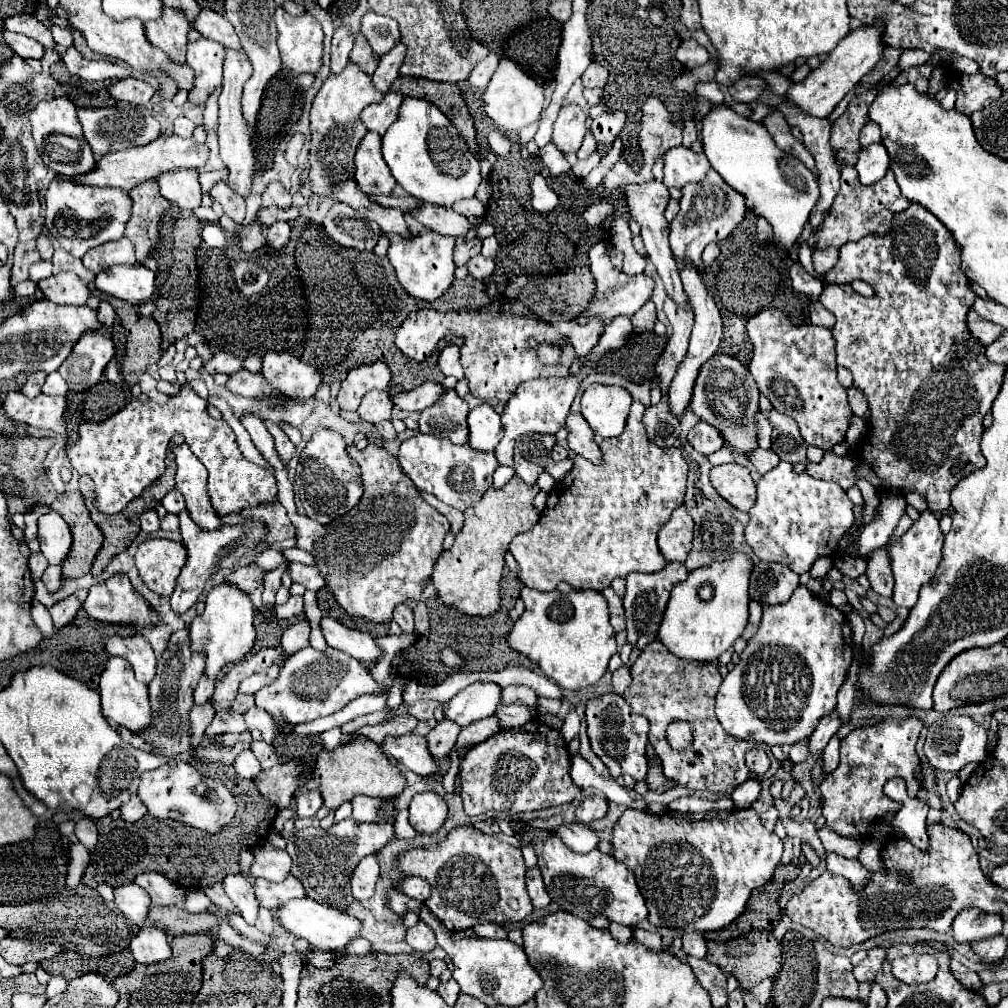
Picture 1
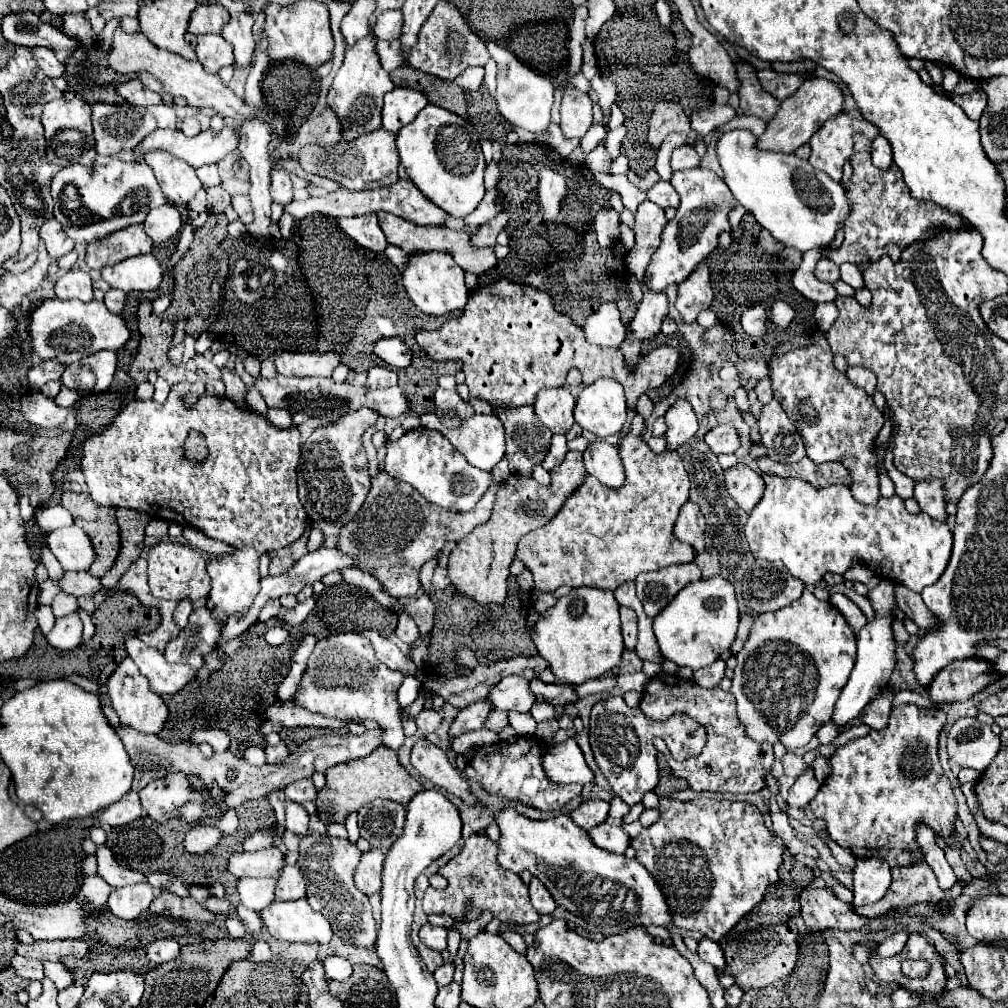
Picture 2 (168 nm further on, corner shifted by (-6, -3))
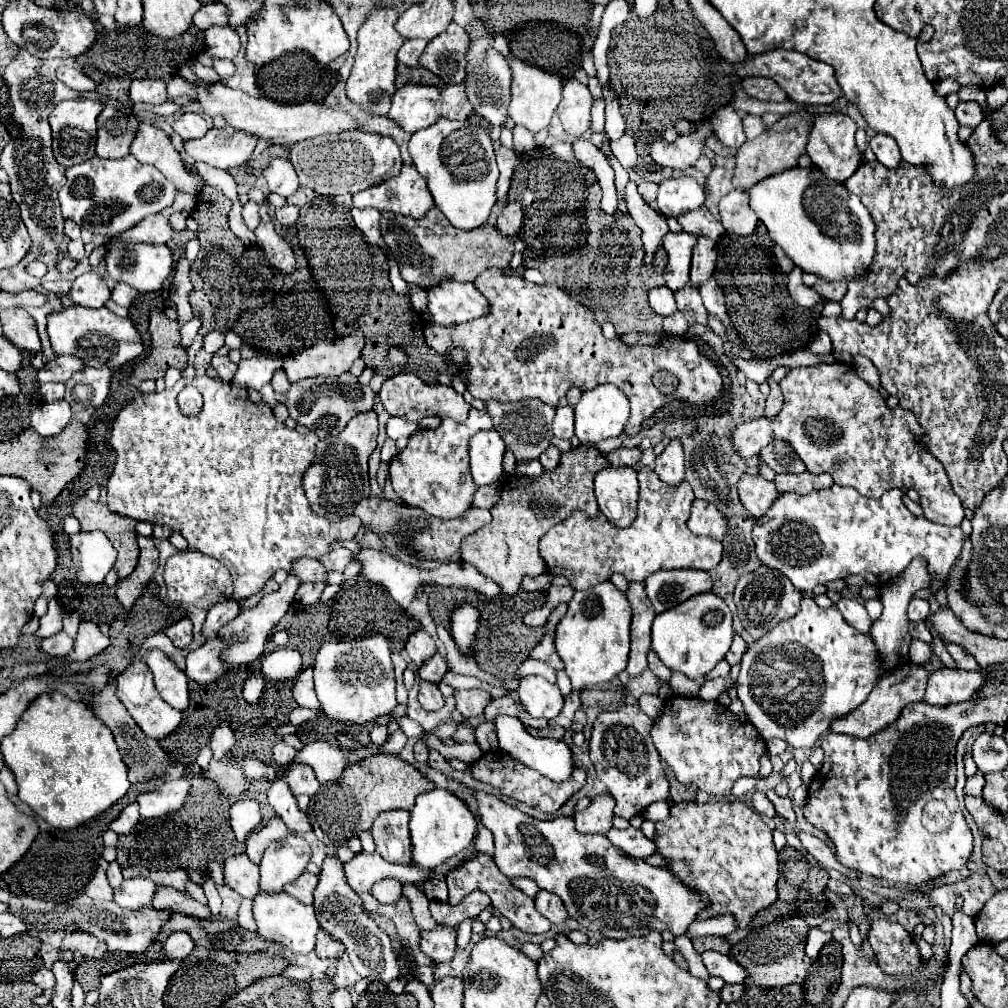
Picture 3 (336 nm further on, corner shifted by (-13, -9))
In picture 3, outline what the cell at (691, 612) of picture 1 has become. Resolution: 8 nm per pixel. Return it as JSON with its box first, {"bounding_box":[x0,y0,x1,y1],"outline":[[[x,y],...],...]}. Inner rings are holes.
{"bounding_box":[652,592,732,678],"outline":[[[704,592],[688,598],[676,608],[658,614],[652,624],[654,652],[670,670],[678,670],[688,678],[700,678],[708,674],[726,656],[732,640],[732,612],[728,604],[714,592]]]}

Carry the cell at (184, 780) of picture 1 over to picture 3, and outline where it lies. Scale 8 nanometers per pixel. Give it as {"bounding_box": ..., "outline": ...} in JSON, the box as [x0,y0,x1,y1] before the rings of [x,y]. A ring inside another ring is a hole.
{"bounding_box":[138,780,190,818],"outline":[[[176,780],[162,784],[160,788],[140,794],[138,804],[140,804],[140,816],[142,818],[162,818],[168,814],[178,812],[188,796],[190,782],[188,780]]]}

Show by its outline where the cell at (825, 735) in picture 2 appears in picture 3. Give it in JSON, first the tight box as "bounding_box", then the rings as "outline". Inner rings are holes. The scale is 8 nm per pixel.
{"bounding_box":[830,662,928,738],"outline":[[[912,662],[900,666],[894,672],[884,674],[878,680],[878,684],[874,686],[874,690],[870,692],[868,700],[864,704],[860,704],[860,708],[856,708],[848,716],[844,716],[844,720],[836,720],[836,724],[832,724],[832,728],[830,728],[830,732],[848,734],[848,736],[854,736],[854,738],[870,738],[870,736],[882,732],[884,728],[888,728],[890,724],[896,722],[896,718],[900,716],[900,712],[906,704],[924,700],[926,680],[928,680],[928,670],[924,666],[918,666],[918,664],[912,664]]]}

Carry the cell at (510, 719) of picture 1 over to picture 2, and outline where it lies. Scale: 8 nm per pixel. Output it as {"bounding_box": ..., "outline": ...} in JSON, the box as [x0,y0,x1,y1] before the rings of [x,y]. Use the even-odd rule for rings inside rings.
{"bounding_box":[483,710,509,732],"outline":[[[493,710],[493,712],[489,714],[489,718],[485,720],[485,724],[483,724],[483,726],[485,726],[487,730],[499,732],[499,730],[503,730],[507,724],[509,724],[507,712],[503,712],[503,710]]]}

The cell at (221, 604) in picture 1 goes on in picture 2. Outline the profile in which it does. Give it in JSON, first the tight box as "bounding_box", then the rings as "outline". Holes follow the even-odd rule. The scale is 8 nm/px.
{"bounding_box":[81,380,309,624],"outline":[[[199,380],[195,384],[173,384],[165,404],[157,404],[155,400],[131,400],[105,430],[89,434],[85,440],[85,454],[81,458],[81,472],[85,474],[91,498],[97,504],[133,508],[181,526],[191,524],[207,538],[221,540],[233,548],[233,552],[223,556],[209,554],[207,564],[207,572],[213,582],[213,590],[209,594],[215,604],[213,614],[223,624],[227,616],[241,614],[253,604],[253,598],[259,592],[259,556],[297,542],[309,524],[305,508],[297,498],[297,464],[299,430],[295,426],[281,430],[257,412],[249,410],[249,406],[237,406],[225,396],[203,394],[203,384]],[[183,384],[185,390],[201,392],[199,402],[191,410],[183,408],[181,402]],[[191,430],[201,432],[207,440],[209,454],[203,462],[185,458],[185,438]]]}

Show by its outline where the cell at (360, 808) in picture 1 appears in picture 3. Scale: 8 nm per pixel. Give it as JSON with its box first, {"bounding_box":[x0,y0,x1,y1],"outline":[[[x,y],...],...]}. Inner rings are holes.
{"bounding_box":[372,810,412,864],"outline":[[[388,810],[380,812],[372,824],[372,838],[376,844],[376,852],[388,860],[398,864],[408,864],[412,844],[408,840],[408,820],[410,812],[406,810]]]}

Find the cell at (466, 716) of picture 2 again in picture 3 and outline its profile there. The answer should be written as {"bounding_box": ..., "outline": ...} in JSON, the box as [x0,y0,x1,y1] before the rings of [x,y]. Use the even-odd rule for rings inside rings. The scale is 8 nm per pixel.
{"bounding_box":[484,696,548,728],"outline":[[[500,696],[500,698],[492,698],[490,704],[486,706],[484,710],[484,718],[486,720],[494,720],[496,716],[516,716],[522,720],[524,726],[532,726],[532,728],[544,728],[548,726],[548,720],[540,720],[540,718],[530,718],[526,712],[524,712],[524,706],[520,704],[514,704],[512,698],[508,696]]]}

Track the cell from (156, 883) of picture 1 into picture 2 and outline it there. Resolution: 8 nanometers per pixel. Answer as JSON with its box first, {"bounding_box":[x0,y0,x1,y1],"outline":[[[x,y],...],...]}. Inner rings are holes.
{"bounding_box":[97,846,145,888],"outline":[[[99,846],[97,862],[99,862],[97,874],[113,888],[121,888],[121,886],[135,884],[135,882],[145,882],[145,876],[141,872],[133,872],[133,870],[119,866],[113,852],[107,846]]]}

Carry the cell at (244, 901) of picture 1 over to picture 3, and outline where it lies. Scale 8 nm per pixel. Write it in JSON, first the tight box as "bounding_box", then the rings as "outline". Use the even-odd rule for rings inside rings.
{"bounding_box":[260,834,310,894],"outline":[[[290,834],[288,838],[284,838],[284,842],[272,844],[264,852],[264,858],[260,862],[260,892],[266,892],[266,894],[282,892],[288,882],[296,880],[304,872],[308,862],[310,862],[310,846],[302,836]]]}

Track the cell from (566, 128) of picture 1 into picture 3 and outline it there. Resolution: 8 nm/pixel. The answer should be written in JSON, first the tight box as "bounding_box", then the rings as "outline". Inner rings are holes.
{"bounding_box":[558,80,594,138],"outline":[[[568,80],[564,84],[562,102],[558,106],[558,116],[562,120],[564,130],[570,136],[580,138],[590,130],[590,110],[592,110],[594,98],[588,90],[588,86],[580,84],[578,80]]]}

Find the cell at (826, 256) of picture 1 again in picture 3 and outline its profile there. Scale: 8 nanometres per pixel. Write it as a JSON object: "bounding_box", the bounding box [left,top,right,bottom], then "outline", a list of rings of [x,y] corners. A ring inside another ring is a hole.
{"bounding_box":[812,278,846,302],"outline":[[[820,278],[812,288],[814,288],[820,296],[824,296],[824,298],[830,298],[830,300],[834,300],[834,302],[840,302],[840,300],[844,298],[844,294],[846,294],[846,280],[836,280],[836,282],[832,282],[832,280]]]}

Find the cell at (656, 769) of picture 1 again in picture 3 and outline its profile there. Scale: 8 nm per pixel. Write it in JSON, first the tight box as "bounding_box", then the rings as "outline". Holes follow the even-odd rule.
{"bounding_box":[664,764,696,804],"outline":[[[664,764],[664,770],[666,770],[666,778],[668,778],[668,782],[670,782],[670,804],[682,802],[682,800],[694,800],[694,798],[696,798],[696,788],[680,784],[680,782],[674,778],[674,774],[668,770],[666,764]]]}

